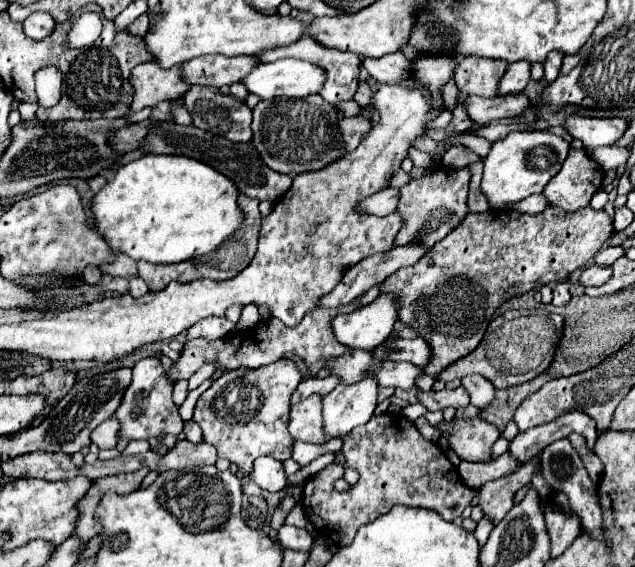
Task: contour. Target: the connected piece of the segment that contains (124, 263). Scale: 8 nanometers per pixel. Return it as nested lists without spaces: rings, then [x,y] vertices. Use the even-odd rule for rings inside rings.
[[[115,255],[115,261],[117,261],[117,265],[111,263],[111,267],[103,269],[103,273],[111,273],[115,277],[125,277],[125,279],[139,275],[137,273],[137,263],[133,259],[127,259],[125,255]]]

